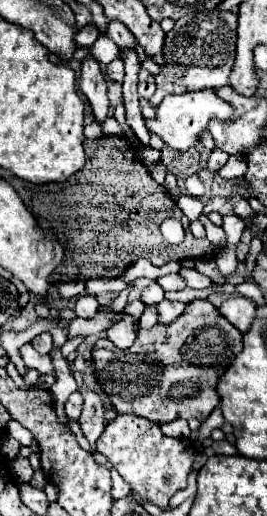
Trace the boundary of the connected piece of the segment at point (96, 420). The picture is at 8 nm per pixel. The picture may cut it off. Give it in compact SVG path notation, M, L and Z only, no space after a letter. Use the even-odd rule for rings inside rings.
M86 387L78 389L84 397L84 409L82 415L78 419L80 429L84 433L84 437L88 439L91 445L91 452L97 452L95 443L96 439L102 435L104 431L104 407L102 407L102 395L94 393Z

